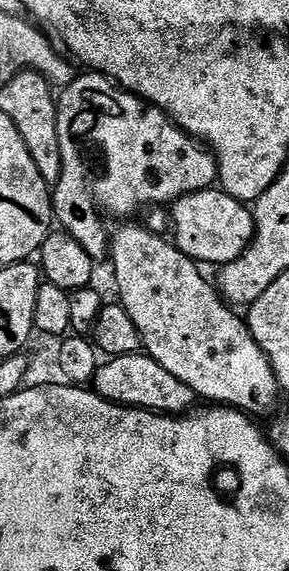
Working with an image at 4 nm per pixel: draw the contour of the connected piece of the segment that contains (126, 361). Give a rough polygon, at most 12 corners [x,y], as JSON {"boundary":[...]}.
{"boundary":[[146,353],[100,362],[95,394],[180,416],[197,396]]}

